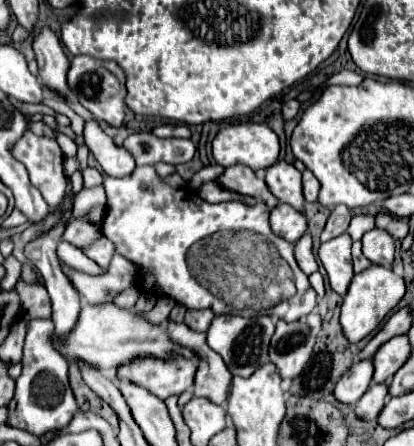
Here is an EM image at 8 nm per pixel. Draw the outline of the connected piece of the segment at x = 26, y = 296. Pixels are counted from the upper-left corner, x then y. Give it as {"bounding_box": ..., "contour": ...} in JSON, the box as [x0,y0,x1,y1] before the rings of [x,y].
{"bounding_box":[16,280,50,320],"contour":[[[18,280],[16,288],[20,292],[26,318],[30,318],[30,320],[32,318],[50,318],[50,298],[48,298],[48,292],[44,290],[44,286],[40,282],[38,284],[26,284],[26,282]]]}

